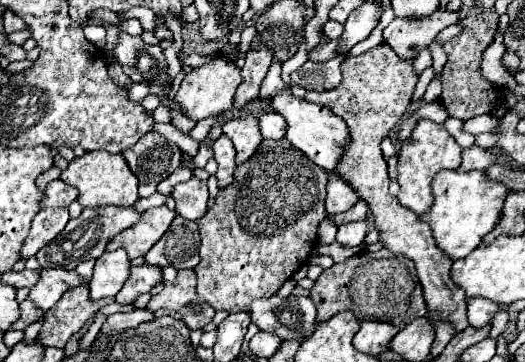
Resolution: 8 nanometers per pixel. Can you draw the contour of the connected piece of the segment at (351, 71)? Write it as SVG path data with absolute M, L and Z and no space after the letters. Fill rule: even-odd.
M381 43L357 59L347 59L343 63L343 81L331 91L307 91L307 101L315 101L321 105L329 105L339 117L345 119L349 127L349 143L345 145L343 155L339 157L335 173L351 185L357 195L369 205L375 227L381 231L381 243L393 251L403 253L415 263L417 277L423 285L425 301L435 317L445 317L445 321L453 321L455 333L463 331L467 323L467 301L465 291L453 285L449 271L451 261L433 245L433 235L429 227L417 221L417 215L411 209L399 205L396 198L389 195L389 175L387 163L381 153L381 141L391 133L391 129L405 117L407 107L411 105L413 91L417 85L417 73L413 71L413 59L401 59L387 43Z

